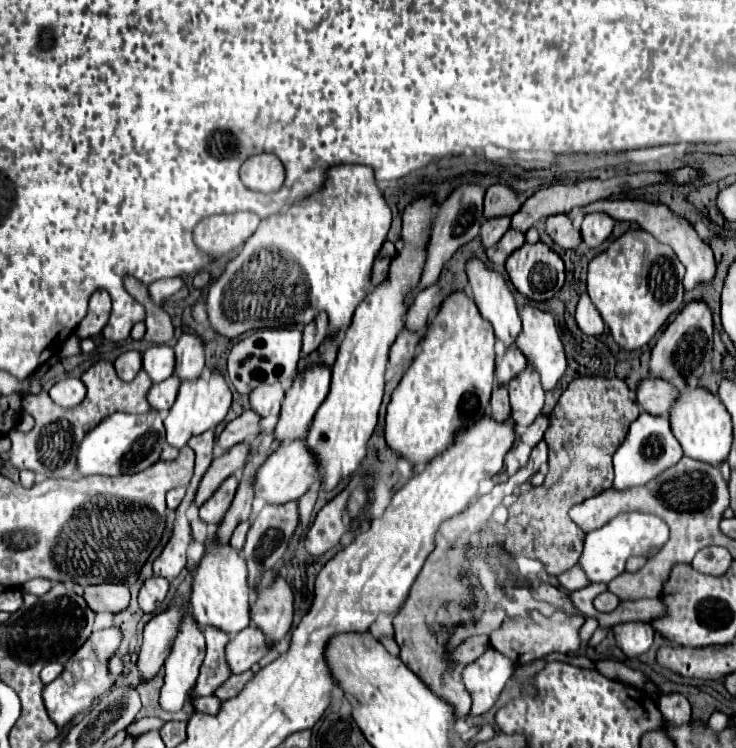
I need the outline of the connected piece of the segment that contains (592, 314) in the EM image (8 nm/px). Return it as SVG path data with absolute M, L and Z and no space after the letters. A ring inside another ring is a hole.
M584 292L576 304L576 322L578 326L582 328L582 332L586 334L592 334L592 336L598 336L604 332L604 322L602 322L602 316L600 312L596 310L596 306L592 304L592 300L588 298L588 294Z

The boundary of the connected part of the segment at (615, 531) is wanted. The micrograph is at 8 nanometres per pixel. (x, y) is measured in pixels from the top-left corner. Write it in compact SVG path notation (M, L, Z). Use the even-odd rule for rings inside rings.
M624 512L612 518L602 528L588 532L584 542L584 552L578 560L578 566L584 570L588 582L610 582L624 572L624 564L630 556L648 556L652 548L660 548L668 542L668 526L654 514L642 512Z

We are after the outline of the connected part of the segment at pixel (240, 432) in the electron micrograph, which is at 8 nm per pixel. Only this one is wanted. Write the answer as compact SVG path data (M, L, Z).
M246 410L242 416L238 416L226 424L224 432L218 438L218 446L232 448L234 444L246 442L252 436L258 436L260 434L258 422L260 422L260 416L256 416L256 412L252 412L252 410Z

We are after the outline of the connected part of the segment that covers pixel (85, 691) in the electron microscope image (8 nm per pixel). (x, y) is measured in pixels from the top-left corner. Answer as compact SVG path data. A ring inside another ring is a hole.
M104 628L94 632L74 654L72 658L66 662L64 672L50 684L44 686L42 690L42 698L48 710L48 716L52 718L52 722L58 728L64 728L68 722L72 722L78 714L86 714L90 704L102 696L104 692L108 692L114 684L110 670L108 670L108 660L118 652L122 642L122 632L120 628Z

